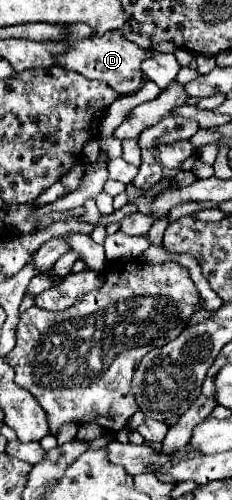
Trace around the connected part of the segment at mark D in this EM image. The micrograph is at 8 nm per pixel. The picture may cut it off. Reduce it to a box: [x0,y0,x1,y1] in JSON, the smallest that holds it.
[57,25,151,95]

